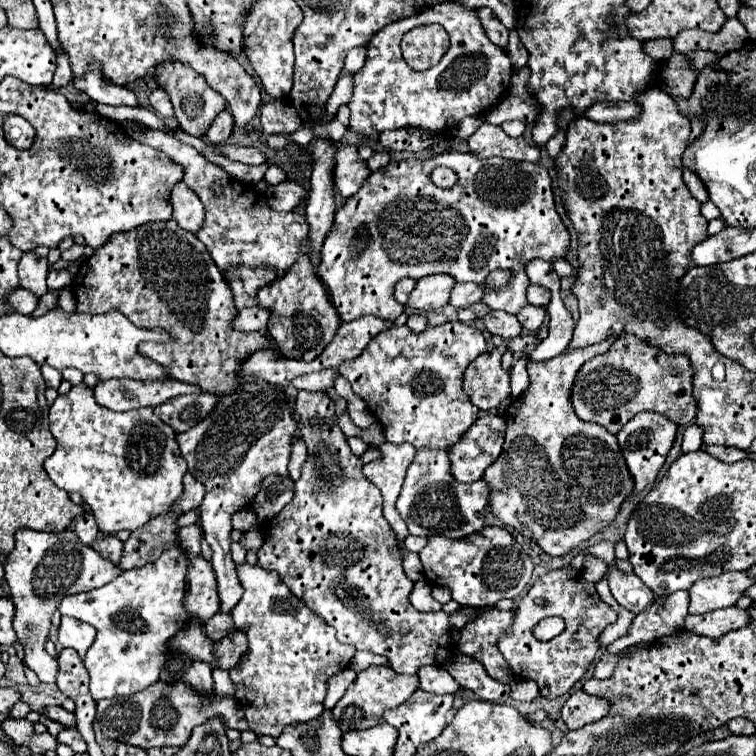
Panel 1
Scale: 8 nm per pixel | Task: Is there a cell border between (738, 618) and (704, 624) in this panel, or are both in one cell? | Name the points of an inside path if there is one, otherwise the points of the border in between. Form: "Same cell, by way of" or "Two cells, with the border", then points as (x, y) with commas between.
Same cell, by way of (727, 619)

